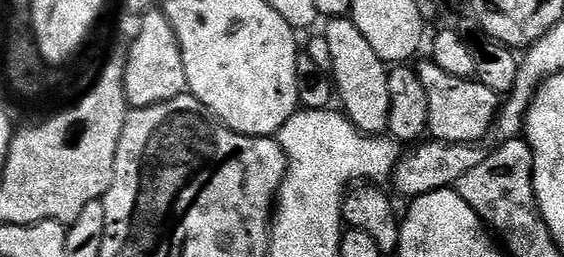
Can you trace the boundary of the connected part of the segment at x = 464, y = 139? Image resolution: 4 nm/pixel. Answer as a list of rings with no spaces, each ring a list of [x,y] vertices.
[[[433,62],[418,65],[421,86],[425,86],[429,98],[429,122],[427,131],[430,139],[444,140],[447,144],[470,144],[479,142],[490,133],[491,126],[499,114],[500,93],[489,90],[489,86],[472,78],[453,78]]]

